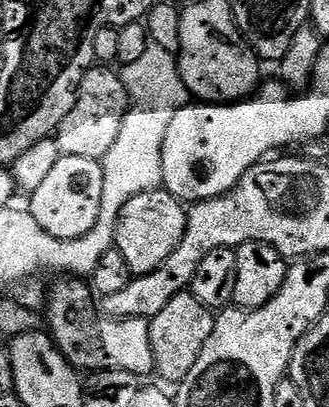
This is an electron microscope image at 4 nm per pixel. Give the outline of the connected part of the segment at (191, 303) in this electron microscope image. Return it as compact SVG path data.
M191 292L174 296L158 316L154 316L148 323L152 351L156 356L155 373L169 378L173 384L183 382L184 377L198 364L198 356L202 356L202 348L206 348L206 340L216 327L216 314L208 309L202 300L198 300Z

